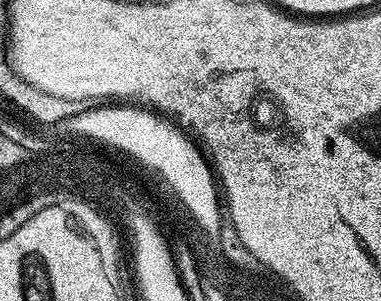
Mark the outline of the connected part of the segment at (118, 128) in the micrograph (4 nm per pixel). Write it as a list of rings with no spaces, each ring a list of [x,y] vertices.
[[[132,104],[100,106],[98,134],[88,134],[88,139],[92,138],[102,139],[106,146],[122,146],[138,158],[142,158],[144,162],[148,162],[150,166],[158,168],[164,176],[174,176],[174,182],[178,182],[179,205],[188,204],[186,212],[191,217],[210,220],[209,229],[221,229],[224,212],[213,167],[199,145],[171,119],[151,109]]]

